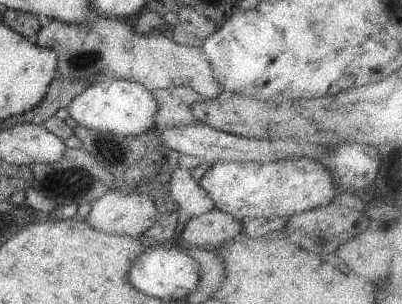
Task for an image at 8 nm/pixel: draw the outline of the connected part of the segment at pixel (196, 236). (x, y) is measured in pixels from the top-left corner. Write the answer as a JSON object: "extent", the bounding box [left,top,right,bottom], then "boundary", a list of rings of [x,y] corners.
{"extent":[178,208,241,248],"boundary":[[[216,208],[198,217],[183,220],[183,231],[178,240],[188,247],[216,248],[223,242],[235,239],[241,232],[241,221]]]}

